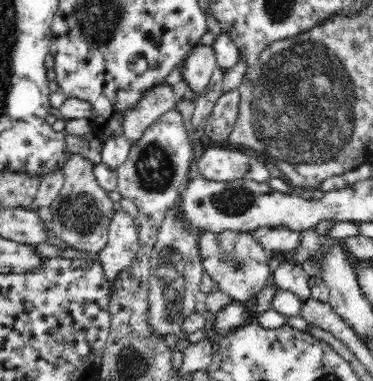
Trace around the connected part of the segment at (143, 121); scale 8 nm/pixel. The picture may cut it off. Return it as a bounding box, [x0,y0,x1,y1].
[121,86,177,144]

